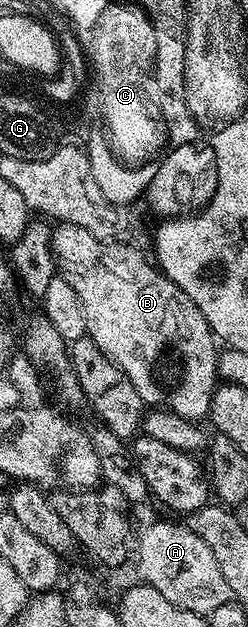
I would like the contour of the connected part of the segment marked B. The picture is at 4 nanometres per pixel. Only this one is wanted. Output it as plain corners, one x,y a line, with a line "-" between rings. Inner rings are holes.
58,223
53,228
51,246
56,271
79,294
85,319
85,335
94,340
99,350
131,380
131,385
138,392
145,406
166,408
187,420
201,422
208,417
209,403
213,397
217,375
217,357
219,344
207,318
152,263
145,261
145,256
129,242
106,242
95,238
83,226

